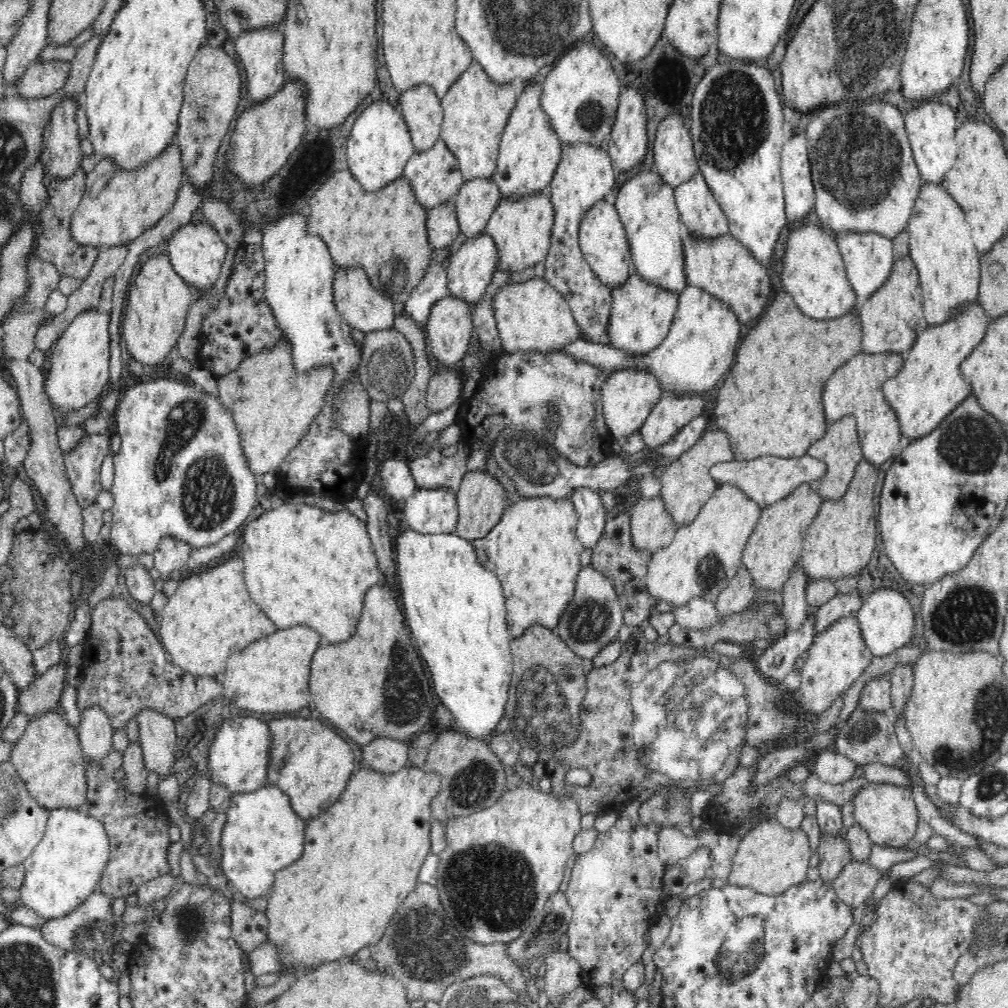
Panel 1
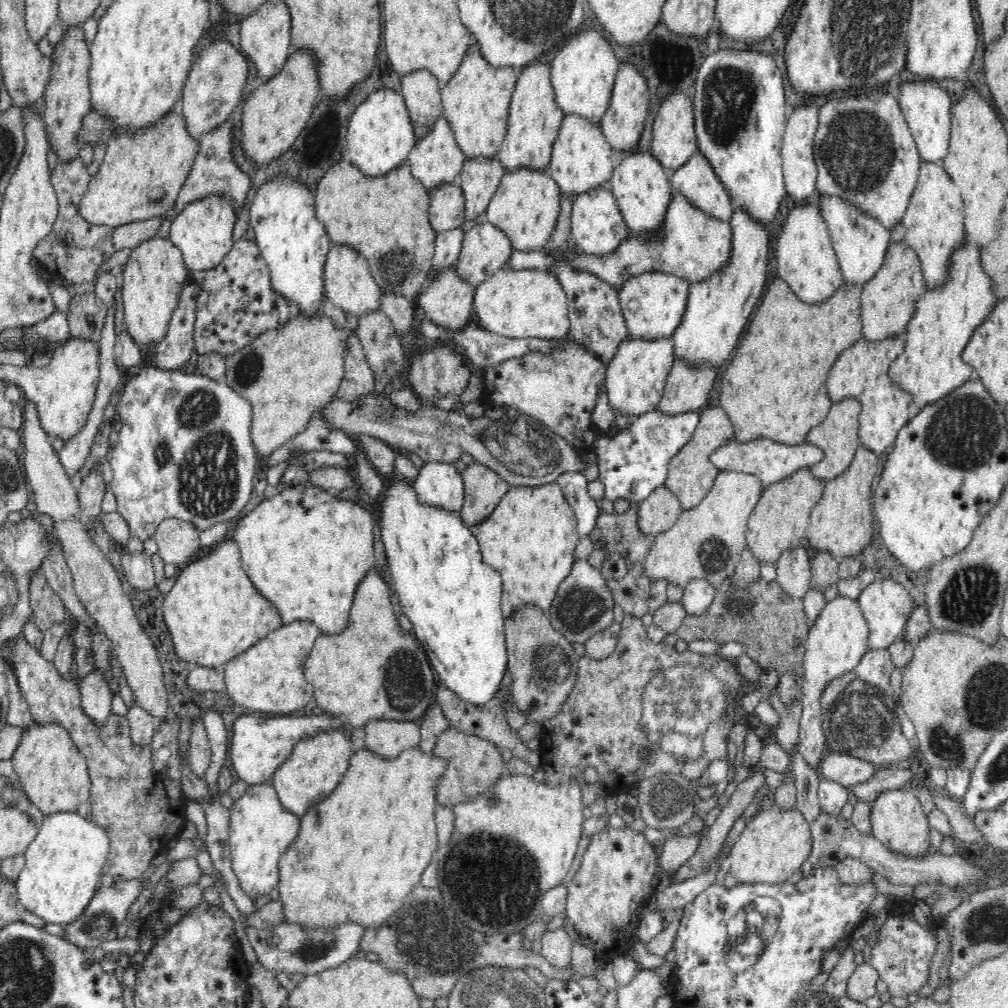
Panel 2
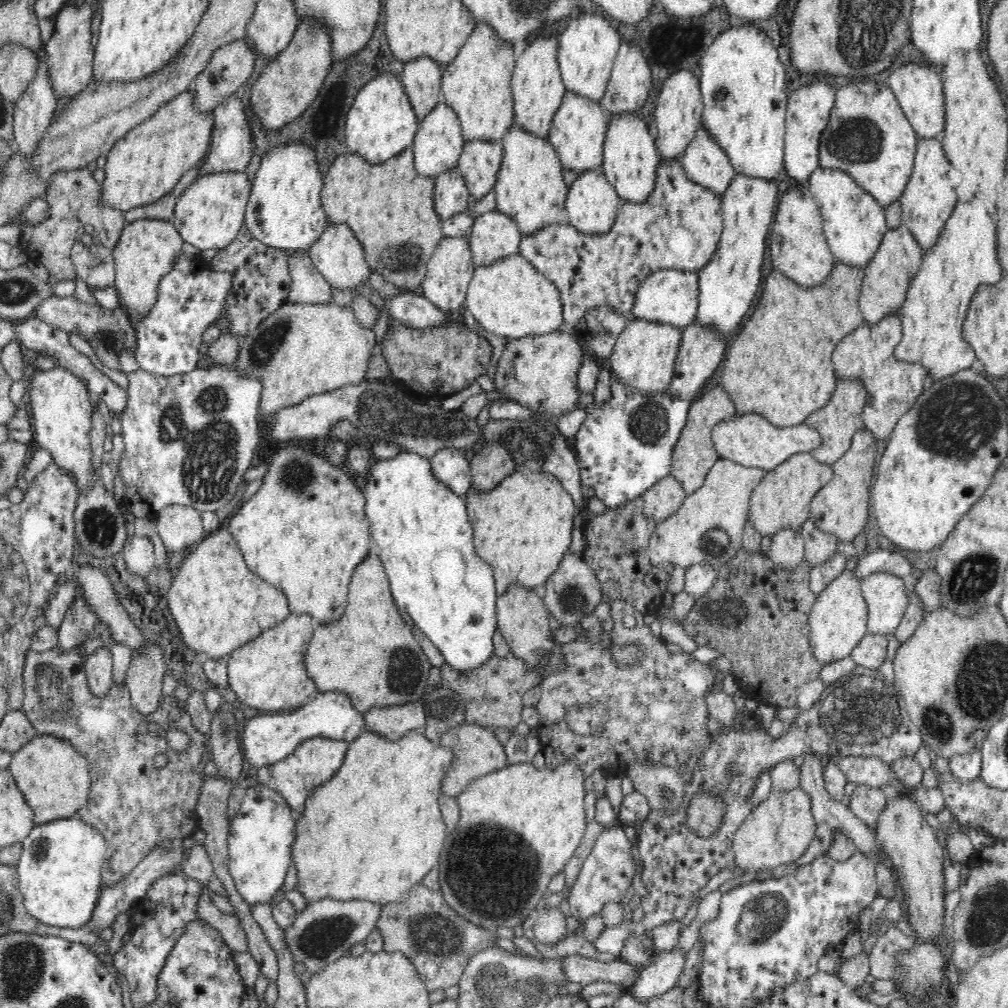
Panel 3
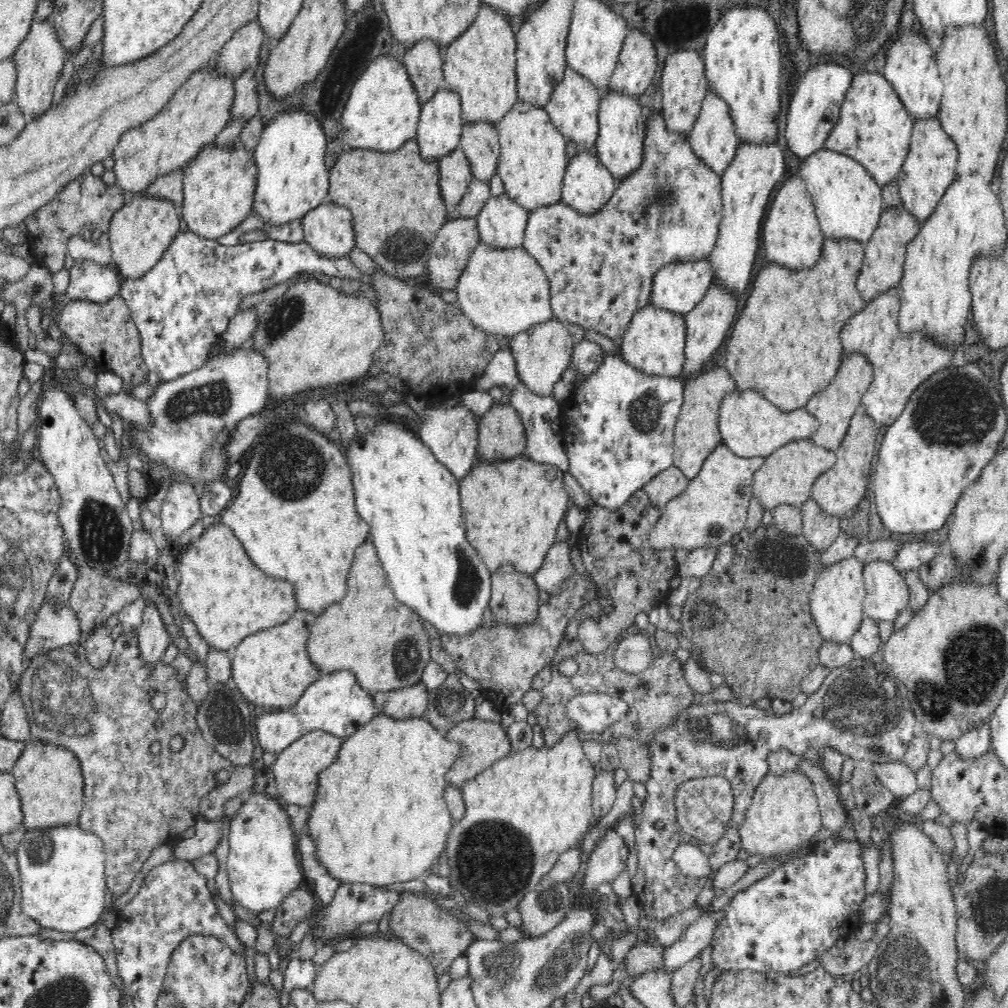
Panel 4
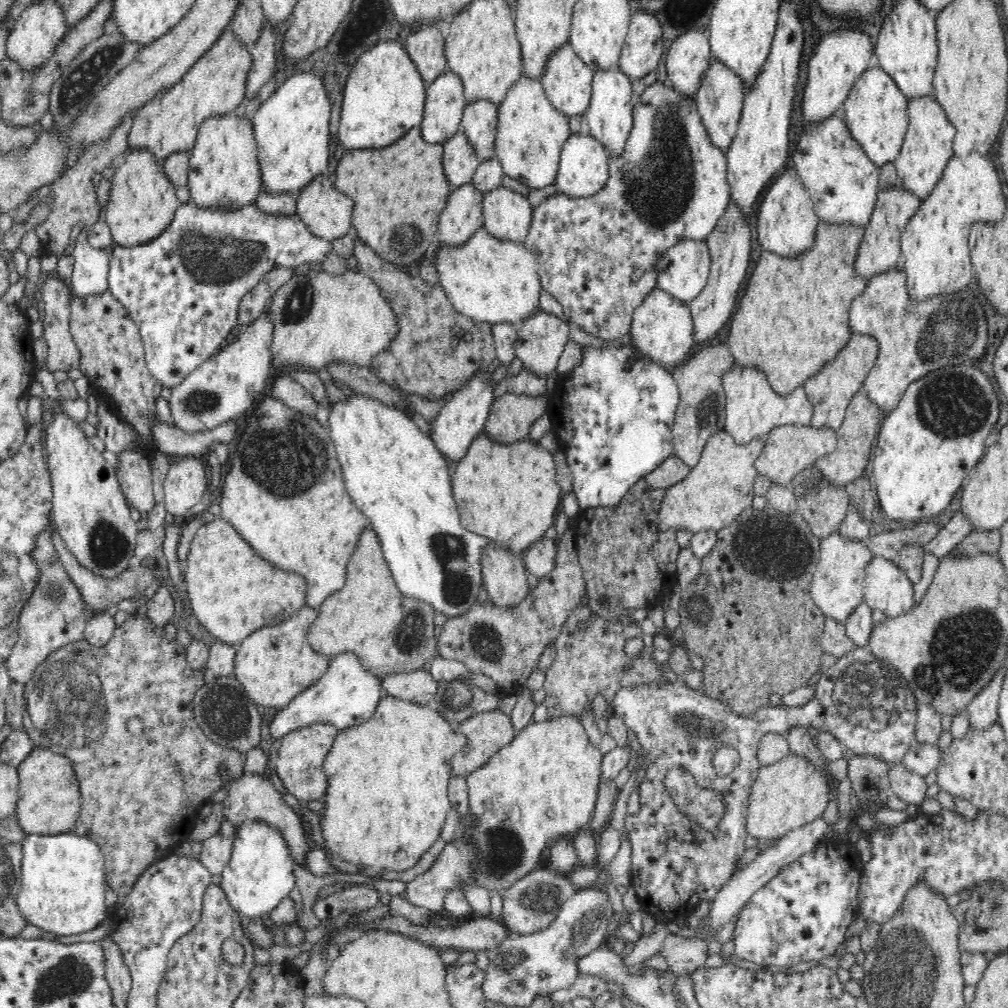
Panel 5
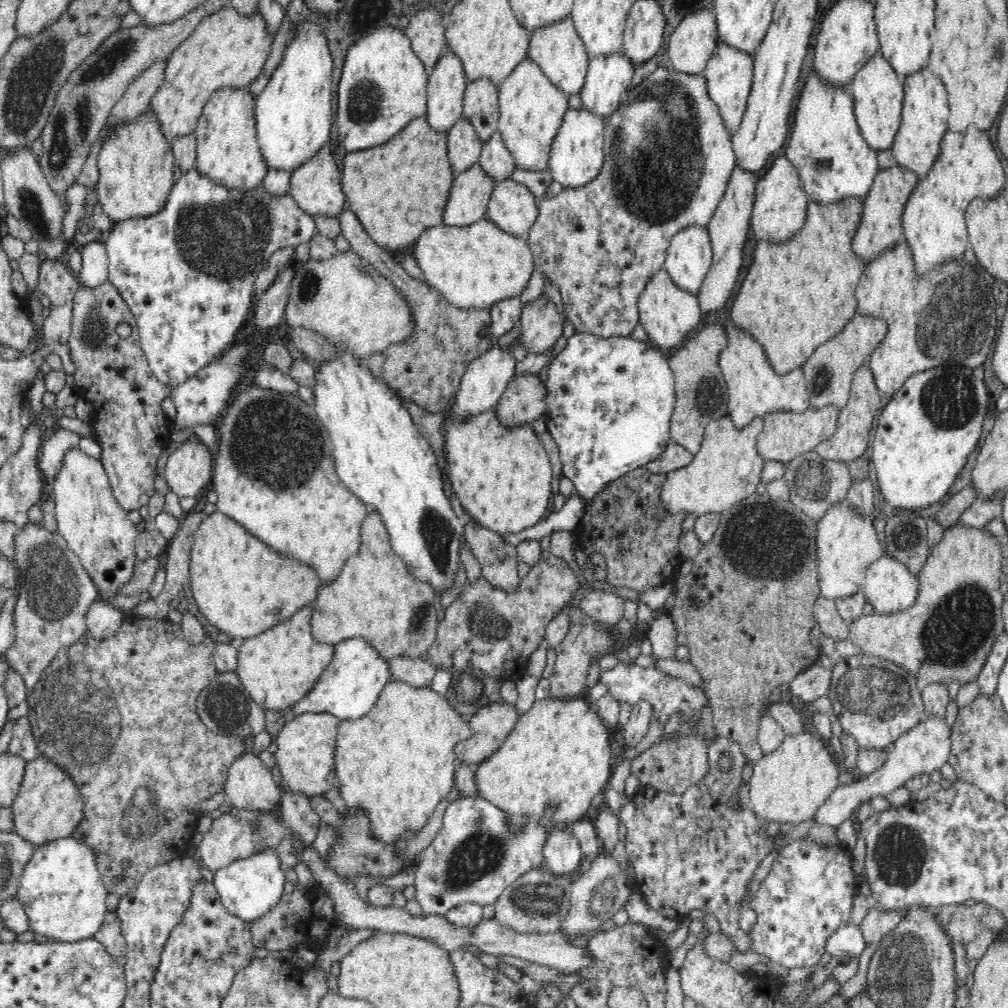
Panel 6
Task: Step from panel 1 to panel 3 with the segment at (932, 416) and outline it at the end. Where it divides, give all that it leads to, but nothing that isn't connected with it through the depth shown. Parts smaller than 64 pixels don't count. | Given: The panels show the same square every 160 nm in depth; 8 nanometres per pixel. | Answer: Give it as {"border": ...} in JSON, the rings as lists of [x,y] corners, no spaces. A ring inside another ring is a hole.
{"border":[[[974,199],[962,203],[962,201],[957,201],[956,206],[954,206],[954,210],[952,210],[952,214],[950,218],[948,218],[948,222],[946,222],[946,226],[944,226],[944,230],[942,234],[940,234],[940,238],[936,240],[934,246],[930,248],[930,250],[926,250],[923,252],[920,262],[920,268],[918,268],[918,274],[910,280],[910,287],[906,293],[906,300],[904,300],[904,304],[902,304],[902,308],[900,308],[900,319],[901,319],[901,327],[902,327],[902,340],[898,343],[894,351],[894,356],[896,360],[903,360],[904,362],[911,362],[912,364],[921,364],[926,370],[927,374],[932,378],[933,381],[942,380],[946,378],[946,376],[952,376],[952,374],[956,374],[956,372],[960,372],[966,369],[969,369],[972,364],[977,362],[975,358],[975,352],[970,348],[970,345],[964,340],[963,337],[963,326],[964,320],[966,320],[966,314],[968,312],[968,306],[970,306],[970,302],[972,302],[972,296],[977,293],[977,291],[984,285],[996,285],[1000,283],[1000,280],[1003,278],[1002,267],[999,265],[999,260],[996,252],[996,241],[997,241],[997,224],[995,223],[996,217],[991,217],[988,215],[987,208],[984,210],[980,210],[980,204],[978,204],[978,210],[976,210],[976,204],[972,204]]]}

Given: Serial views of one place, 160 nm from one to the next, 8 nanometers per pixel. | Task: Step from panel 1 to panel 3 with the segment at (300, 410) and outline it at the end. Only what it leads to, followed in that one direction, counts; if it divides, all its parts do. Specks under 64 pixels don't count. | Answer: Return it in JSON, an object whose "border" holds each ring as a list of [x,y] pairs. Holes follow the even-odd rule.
{"border":[[[287,299],[258,328],[246,332],[240,341],[235,372],[251,376],[262,383],[259,418],[263,424],[268,424],[279,410],[296,406],[310,396],[332,392],[344,385],[360,384],[365,380],[368,360],[376,346],[374,331],[361,327],[353,308],[340,307],[332,300],[320,304],[302,304]]]}

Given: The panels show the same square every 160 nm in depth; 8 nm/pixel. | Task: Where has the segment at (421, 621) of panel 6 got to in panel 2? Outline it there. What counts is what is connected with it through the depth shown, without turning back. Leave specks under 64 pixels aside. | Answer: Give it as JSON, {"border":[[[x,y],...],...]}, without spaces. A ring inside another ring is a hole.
{"border":[[[371,569],[360,582],[348,620],[348,627],[341,634],[322,634],[316,638],[304,662],[303,671],[314,687],[316,706],[323,712],[341,716],[354,730],[364,728],[371,720],[419,721],[434,702],[436,674],[417,638],[400,627],[389,586],[376,569]]]}

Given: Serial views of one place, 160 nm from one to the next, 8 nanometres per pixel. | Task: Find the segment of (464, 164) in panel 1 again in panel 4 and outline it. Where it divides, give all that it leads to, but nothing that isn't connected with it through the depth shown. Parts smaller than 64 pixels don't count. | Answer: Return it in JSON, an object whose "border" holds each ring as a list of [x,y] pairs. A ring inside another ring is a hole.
{"border":[[[481,6],[472,25],[446,48],[444,81],[460,97],[464,123],[491,122],[495,125],[518,100],[515,57],[517,41],[509,18],[493,7]]]}

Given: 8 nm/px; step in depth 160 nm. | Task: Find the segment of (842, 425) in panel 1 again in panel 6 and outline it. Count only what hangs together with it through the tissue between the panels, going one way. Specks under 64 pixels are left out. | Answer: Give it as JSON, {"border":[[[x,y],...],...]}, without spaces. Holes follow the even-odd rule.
{"border":[[[856,310],[854,316],[844,326],[842,334],[832,336],[828,342],[820,344],[802,366],[811,406],[813,408],[835,406],[839,411],[842,410],[848,402],[854,373],[862,364],[868,362],[886,333],[887,324],[884,319],[864,316]]]}

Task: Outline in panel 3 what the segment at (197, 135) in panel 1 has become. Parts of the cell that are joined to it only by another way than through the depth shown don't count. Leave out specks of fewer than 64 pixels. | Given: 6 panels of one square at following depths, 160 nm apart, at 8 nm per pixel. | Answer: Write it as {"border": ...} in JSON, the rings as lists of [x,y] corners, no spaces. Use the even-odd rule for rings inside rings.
{"border":[[[240,39],[238,42],[232,42],[218,48],[213,53],[204,72],[190,86],[195,96],[196,109],[199,112],[213,112],[222,100],[236,94],[240,88],[246,85],[248,78],[254,72],[254,53],[249,42],[244,44]]]}

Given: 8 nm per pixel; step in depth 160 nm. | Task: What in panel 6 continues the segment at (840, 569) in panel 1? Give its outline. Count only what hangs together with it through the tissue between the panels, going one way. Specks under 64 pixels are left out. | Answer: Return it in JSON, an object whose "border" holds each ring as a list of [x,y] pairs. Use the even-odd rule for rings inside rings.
{"border":[[[869,363],[862,364],[854,373],[848,402],[839,411],[836,432],[832,434],[832,438],[828,438],[828,440],[824,440],[824,442],[816,445],[815,451],[821,458],[850,463],[853,460],[858,460],[860,457],[867,456],[868,434],[870,434],[870,429],[872,424],[874,424],[874,416],[884,406],[878,393],[879,390],[877,389]]]}

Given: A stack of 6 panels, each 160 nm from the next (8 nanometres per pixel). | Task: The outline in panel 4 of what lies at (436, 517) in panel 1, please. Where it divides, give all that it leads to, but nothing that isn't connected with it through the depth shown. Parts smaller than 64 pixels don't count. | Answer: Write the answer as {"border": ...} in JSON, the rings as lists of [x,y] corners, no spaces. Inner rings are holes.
{"border":[[[409,392],[403,402],[406,402],[412,409],[423,418],[423,423],[416,433],[426,446],[430,447],[432,454],[438,462],[441,462],[458,479],[462,480],[468,476],[470,468],[476,462],[478,425],[477,416],[473,415],[461,404],[455,407],[427,407],[427,401],[412,392]]]}

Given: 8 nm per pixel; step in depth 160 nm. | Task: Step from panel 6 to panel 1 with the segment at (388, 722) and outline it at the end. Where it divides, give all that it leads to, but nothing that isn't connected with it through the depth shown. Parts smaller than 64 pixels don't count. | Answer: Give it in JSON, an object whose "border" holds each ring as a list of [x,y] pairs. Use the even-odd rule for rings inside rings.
{"border":[[[409,763],[399,772],[393,774],[380,773],[370,770],[370,768],[362,768],[358,772],[354,772],[353,776],[348,780],[344,792],[340,795],[340,800],[329,805],[327,809],[320,812],[318,816],[306,820],[306,828],[304,828],[304,850],[302,856],[294,864],[286,868],[282,868],[275,874],[269,896],[265,915],[268,919],[267,924],[267,940],[271,942],[277,950],[279,960],[284,965],[284,972],[280,975],[288,974],[304,974],[308,973],[323,963],[328,961],[355,959],[355,955],[365,946],[374,945],[382,940],[382,936],[386,932],[388,923],[394,913],[400,908],[407,896],[414,890],[419,870],[425,858],[431,853],[431,842],[429,837],[431,827],[431,802],[438,789],[440,788],[440,777],[436,773],[411,766]]]}

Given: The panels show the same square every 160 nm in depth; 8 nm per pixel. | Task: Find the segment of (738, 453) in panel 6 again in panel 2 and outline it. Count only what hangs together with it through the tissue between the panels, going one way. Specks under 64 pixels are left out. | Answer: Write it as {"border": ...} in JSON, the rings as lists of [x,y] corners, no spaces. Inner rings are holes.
{"border":[[[733,470],[719,471],[710,493],[696,507],[684,511],[679,520],[664,533],[659,533],[645,559],[645,573],[649,580],[666,580],[684,588],[692,579],[703,578],[716,589],[731,576],[746,548],[745,535],[754,507],[763,492],[763,482],[756,475]]]}

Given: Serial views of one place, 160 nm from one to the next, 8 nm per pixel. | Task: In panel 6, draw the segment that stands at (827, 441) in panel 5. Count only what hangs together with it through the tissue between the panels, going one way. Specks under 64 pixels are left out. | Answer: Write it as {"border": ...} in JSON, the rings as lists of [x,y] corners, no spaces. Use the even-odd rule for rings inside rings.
{"border":[[[835,406],[808,408],[804,412],[768,412],[763,416],[763,428],[757,440],[757,453],[764,461],[789,463],[800,454],[815,450],[816,445],[832,438],[836,432],[839,410]]]}

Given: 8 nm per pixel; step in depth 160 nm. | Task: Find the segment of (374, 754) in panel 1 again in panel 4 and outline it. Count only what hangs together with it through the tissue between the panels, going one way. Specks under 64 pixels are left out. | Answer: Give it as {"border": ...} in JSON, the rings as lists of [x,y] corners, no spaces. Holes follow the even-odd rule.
{"border":[[[423,682],[373,695],[377,714],[391,716],[394,720],[426,716],[429,703],[429,690]]]}

